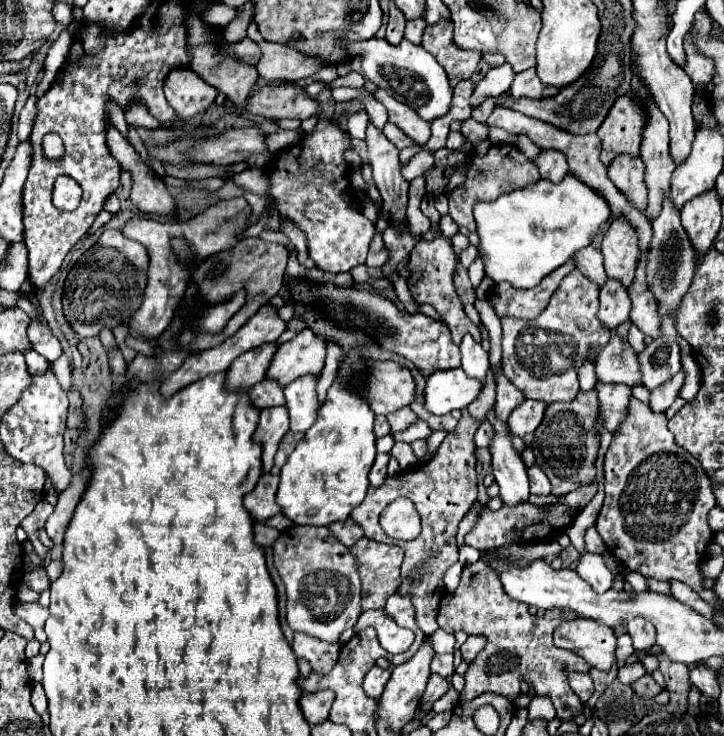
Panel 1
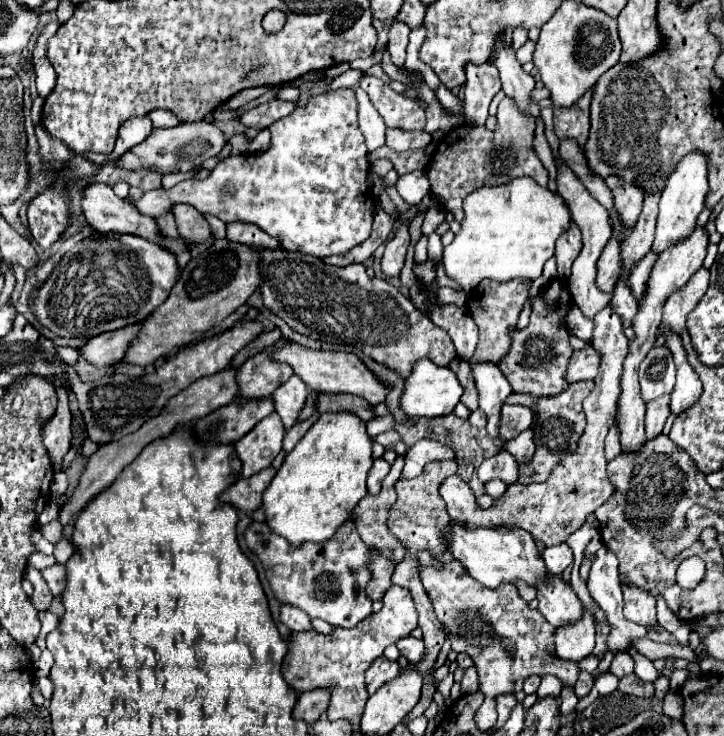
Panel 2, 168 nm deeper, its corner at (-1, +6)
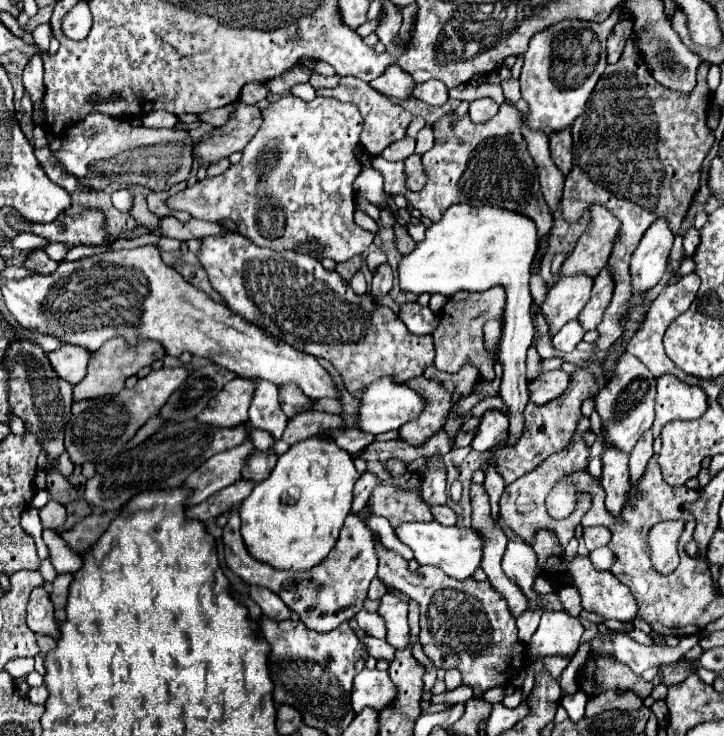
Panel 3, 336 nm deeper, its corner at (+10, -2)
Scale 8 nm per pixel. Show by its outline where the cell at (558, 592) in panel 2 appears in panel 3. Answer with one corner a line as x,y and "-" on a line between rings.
509,540
503,560
501,560
503,572
507,574
509,580
513,580
523,594
529,598
531,608
539,608
539,596
531,590
533,580
537,576
537,556
533,552
533,548
521,540

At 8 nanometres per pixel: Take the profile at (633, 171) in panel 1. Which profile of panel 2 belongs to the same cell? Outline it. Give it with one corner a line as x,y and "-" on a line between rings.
608,176
606,184
612,188
614,192
614,206
620,212
622,224
630,230
636,220
638,214
642,210
642,200
644,200
644,188
636,188
634,184
624,184
620,180
620,176

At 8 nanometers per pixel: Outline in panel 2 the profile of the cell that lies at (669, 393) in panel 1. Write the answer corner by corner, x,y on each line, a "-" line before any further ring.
660,396
660,398
652,400
652,404
646,406
646,436
648,438
654,438
656,434
662,432
664,422
670,416
668,400
670,400
670,396

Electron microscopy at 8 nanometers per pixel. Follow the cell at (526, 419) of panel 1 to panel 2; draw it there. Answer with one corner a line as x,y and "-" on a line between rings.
506,404
502,408
502,426
500,426
500,436
504,440
516,438
524,428
530,428
532,424
532,410
522,406
522,404

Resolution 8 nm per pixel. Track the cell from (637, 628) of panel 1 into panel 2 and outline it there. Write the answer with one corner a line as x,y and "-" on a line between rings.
622,584
622,592
624,592
624,616
630,622
642,624
646,628
654,628
656,626
656,600
654,600
654,596
650,596
644,590
632,588
632,586
624,586
624,584

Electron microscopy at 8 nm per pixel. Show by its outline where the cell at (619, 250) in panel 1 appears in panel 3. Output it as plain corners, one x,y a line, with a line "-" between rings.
589,276
561,278
549,292
539,312
545,316
549,324
549,334
555,336
569,320
573,320
587,304
593,288
593,280

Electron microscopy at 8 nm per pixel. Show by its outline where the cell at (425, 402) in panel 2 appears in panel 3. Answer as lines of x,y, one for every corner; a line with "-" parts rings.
381,378
365,386
365,390
361,392
361,404
357,408
357,428
369,434
399,430
405,422
415,420
421,414
423,406
425,406
425,400
417,392
413,392
403,384
395,384
389,378

